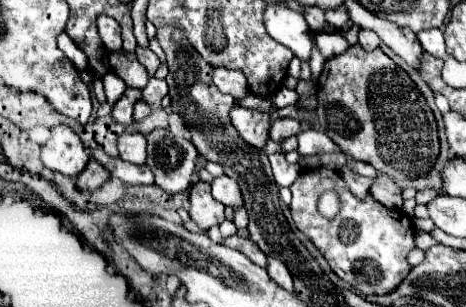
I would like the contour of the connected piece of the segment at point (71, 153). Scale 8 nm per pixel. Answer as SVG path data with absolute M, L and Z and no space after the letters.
M56 125L52 127L52 137L42 145L40 159L44 167L68 177L76 177L86 167L90 155L70 127Z

